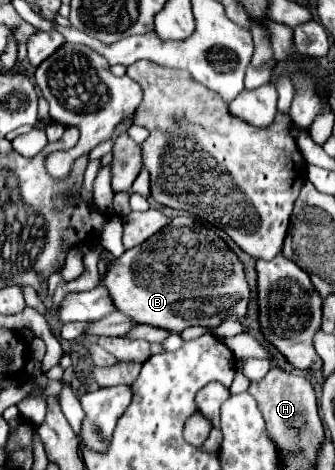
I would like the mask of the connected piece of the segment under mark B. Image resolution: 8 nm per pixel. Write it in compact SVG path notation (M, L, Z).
M188 214L170 220L170 224L162 228L162 232L156 232L144 244L126 250L122 258L110 264L100 284L104 284L110 290L114 306L122 314L130 316L138 324L150 324L174 332L182 332L190 326L216 328L228 318L240 320L248 314L250 304L250 286L246 280L242 260L228 248L228 244L212 228L204 226L198 218Z

